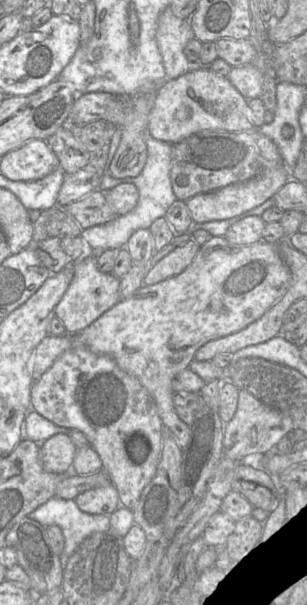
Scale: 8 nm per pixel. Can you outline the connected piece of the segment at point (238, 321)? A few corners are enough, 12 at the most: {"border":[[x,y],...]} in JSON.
{"border":[[211,236],[179,275],[143,285],[79,333],[63,352],[110,356],[149,391],[177,445],[174,377],[204,344],[284,296],[277,244]]}

